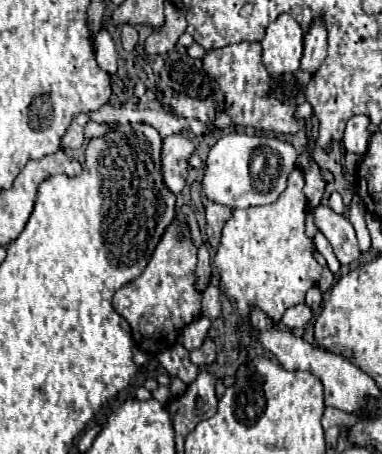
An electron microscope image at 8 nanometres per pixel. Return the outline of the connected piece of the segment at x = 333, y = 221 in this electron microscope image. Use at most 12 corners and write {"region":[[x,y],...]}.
{"region":[[329,207],[315,209],[315,225],[341,265],[359,259],[355,229]]}

